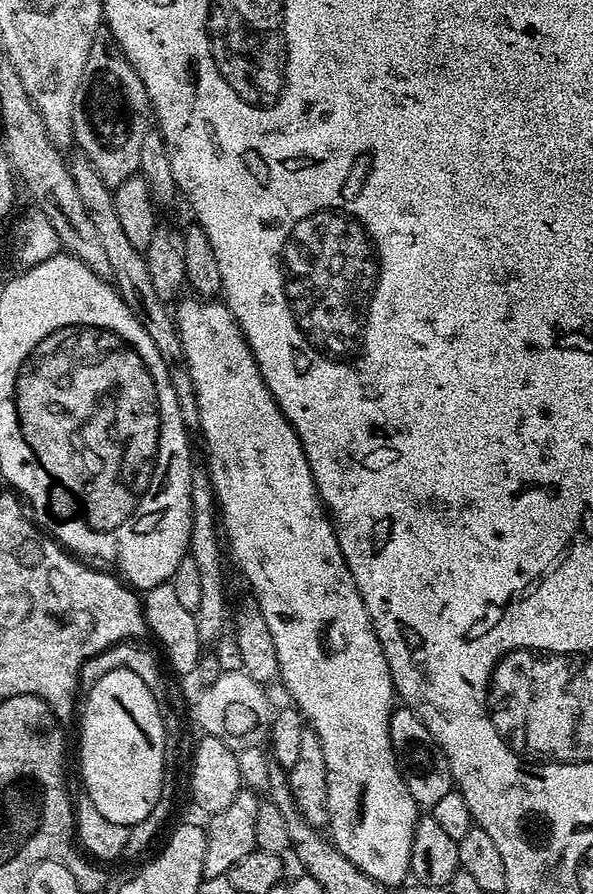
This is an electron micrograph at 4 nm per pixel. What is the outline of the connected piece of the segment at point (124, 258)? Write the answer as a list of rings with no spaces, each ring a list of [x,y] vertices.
[[[83,154],[77,155],[77,160],[69,163],[69,170],[74,178],[74,186],[78,186],[78,198],[82,198],[82,206],[86,206],[86,210],[90,214],[90,222],[94,222],[102,246],[106,250],[112,271],[111,283],[126,302],[128,309],[134,314],[134,318],[138,318],[138,322],[142,322],[142,330],[152,332],[154,328],[151,324],[154,284],[150,282],[147,259],[139,249],[130,246],[130,242],[126,242],[126,238],[118,226],[116,211],[114,210],[113,189],[102,182],[102,178],[94,170],[92,163]]]

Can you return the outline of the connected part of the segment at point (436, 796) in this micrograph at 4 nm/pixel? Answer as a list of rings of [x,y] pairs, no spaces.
[[[407,706],[397,707],[388,725],[392,753],[396,756],[396,765],[400,767],[400,773],[406,782],[406,790],[410,790],[417,806],[430,810],[442,797],[454,790],[450,762],[440,748],[440,743],[434,738],[434,734],[426,730],[426,726],[420,721],[414,709]]]

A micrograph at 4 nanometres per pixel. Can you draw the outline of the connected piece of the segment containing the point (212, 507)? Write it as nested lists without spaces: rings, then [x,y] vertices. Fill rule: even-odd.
[[[207,471],[192,473],[192,537],[188,554],[194,558],[201,573],[201,601],[194,613],[201,645],[210,646],[223,635],[224,629],[224,582],[222,580],[221,533],[218,531],[218,501]],[[216,528],[217,532],[216,533]],[[220,535],[220,536],[219,536]]]

